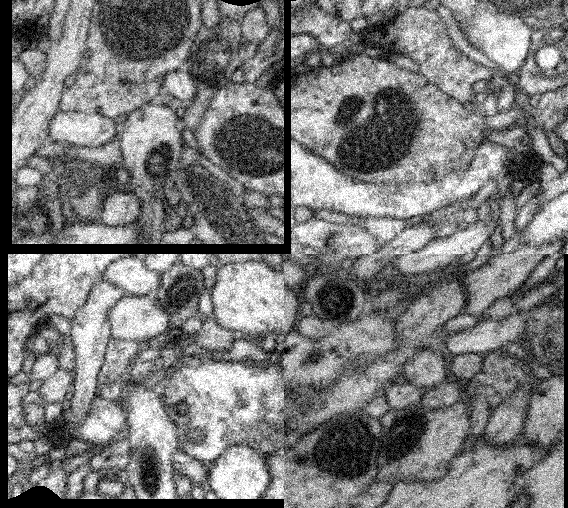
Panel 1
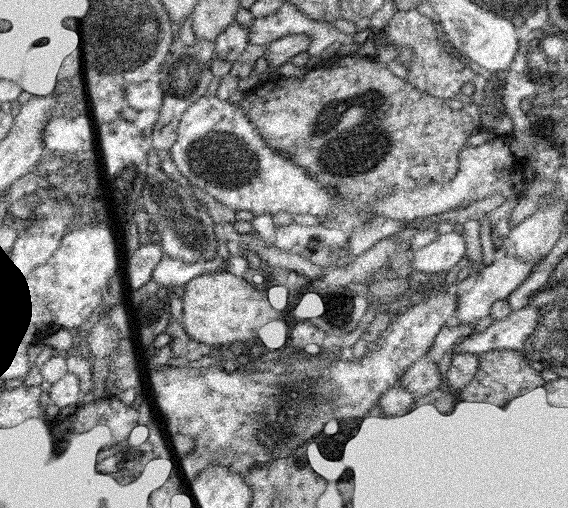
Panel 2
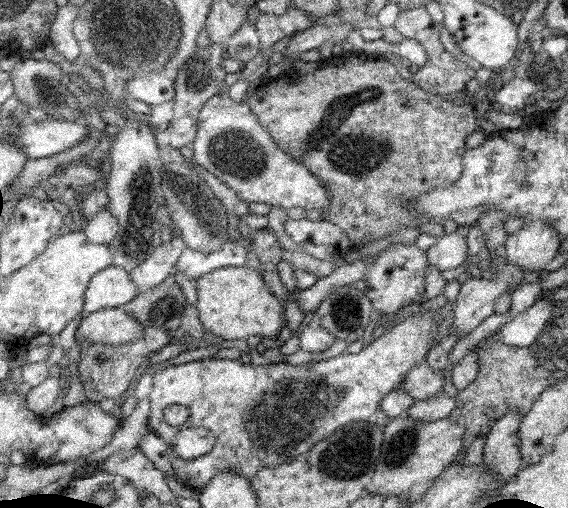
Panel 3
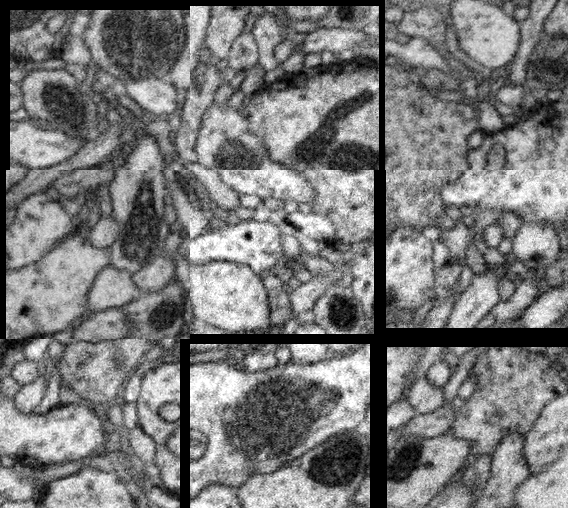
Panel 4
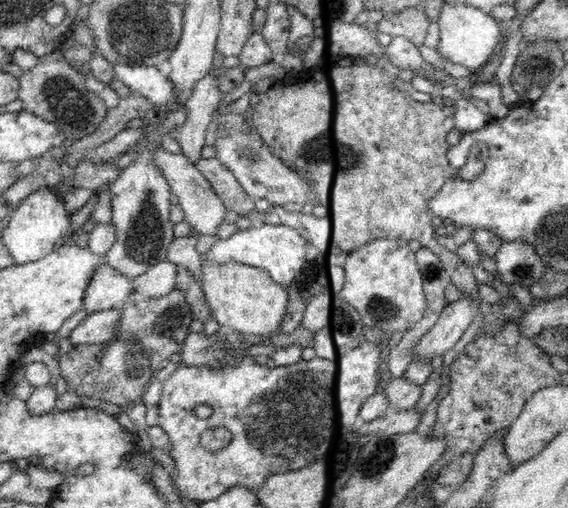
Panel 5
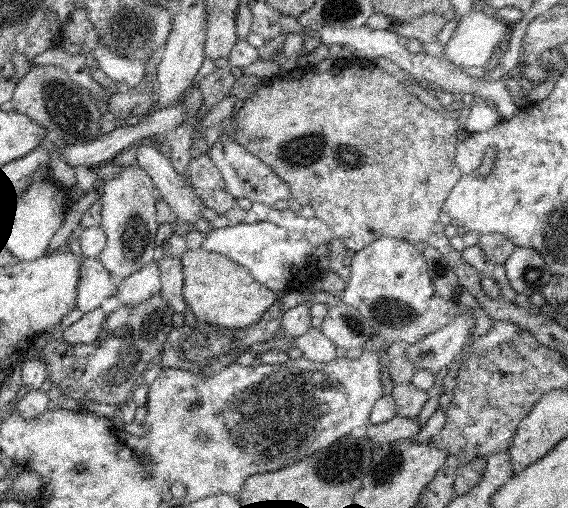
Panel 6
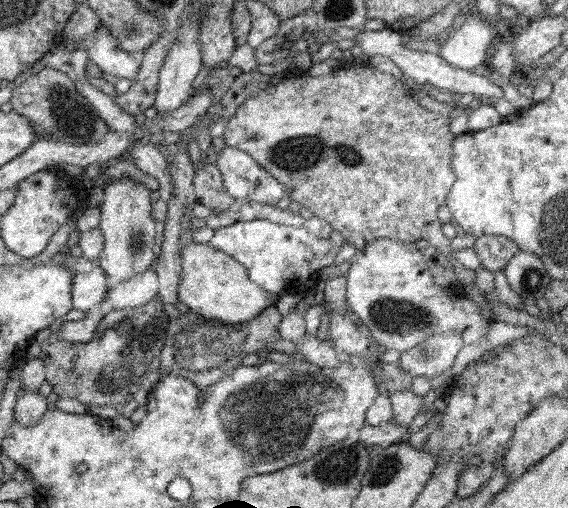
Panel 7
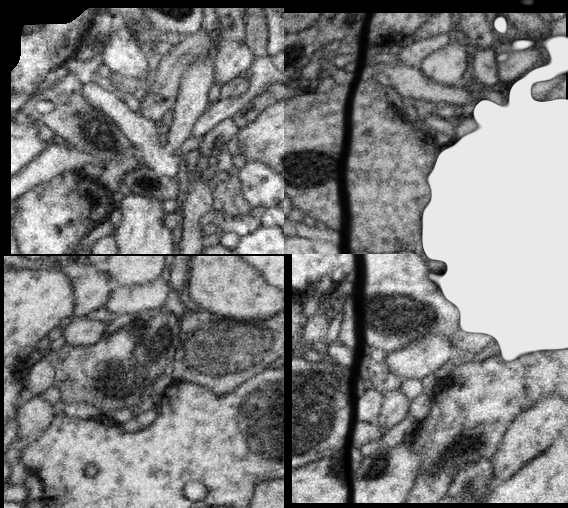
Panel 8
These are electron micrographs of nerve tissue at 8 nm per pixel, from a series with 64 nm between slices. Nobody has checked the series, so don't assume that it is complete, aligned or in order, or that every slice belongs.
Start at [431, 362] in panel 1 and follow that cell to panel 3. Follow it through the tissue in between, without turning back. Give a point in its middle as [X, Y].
[422, 383]

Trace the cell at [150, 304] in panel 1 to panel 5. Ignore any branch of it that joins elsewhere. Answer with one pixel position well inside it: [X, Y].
[100, 327]

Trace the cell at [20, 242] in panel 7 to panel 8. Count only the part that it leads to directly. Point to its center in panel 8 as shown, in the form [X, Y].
[52, 217]

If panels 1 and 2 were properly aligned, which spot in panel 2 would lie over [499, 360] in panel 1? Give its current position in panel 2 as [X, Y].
[498, 362]

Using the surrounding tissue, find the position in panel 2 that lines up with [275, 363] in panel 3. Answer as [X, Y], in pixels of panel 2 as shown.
[265, 366]

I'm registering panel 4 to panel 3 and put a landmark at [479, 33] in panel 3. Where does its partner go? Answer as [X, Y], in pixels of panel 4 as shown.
[485, 33]

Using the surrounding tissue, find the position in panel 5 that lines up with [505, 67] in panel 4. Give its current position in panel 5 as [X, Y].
[488, 66]

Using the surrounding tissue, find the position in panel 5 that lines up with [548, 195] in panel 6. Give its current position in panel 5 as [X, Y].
[536, 194]

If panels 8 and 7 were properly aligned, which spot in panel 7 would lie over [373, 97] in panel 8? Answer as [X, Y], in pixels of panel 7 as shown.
[390, 86]

